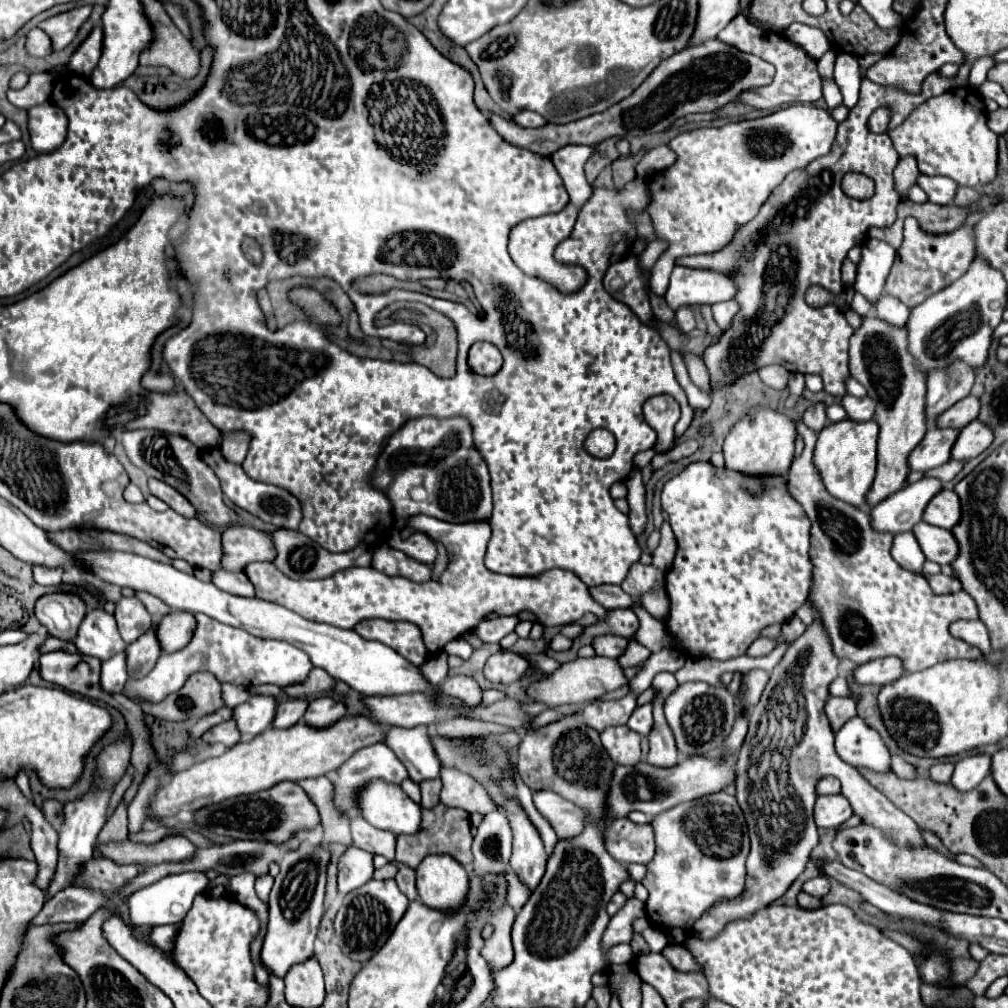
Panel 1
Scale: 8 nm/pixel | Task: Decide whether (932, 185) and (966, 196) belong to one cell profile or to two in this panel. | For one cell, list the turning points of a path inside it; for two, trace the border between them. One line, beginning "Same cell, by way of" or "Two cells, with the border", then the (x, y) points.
Two cells, with the border (952, 205), (952, 201), (955, 197), (958, 186)

